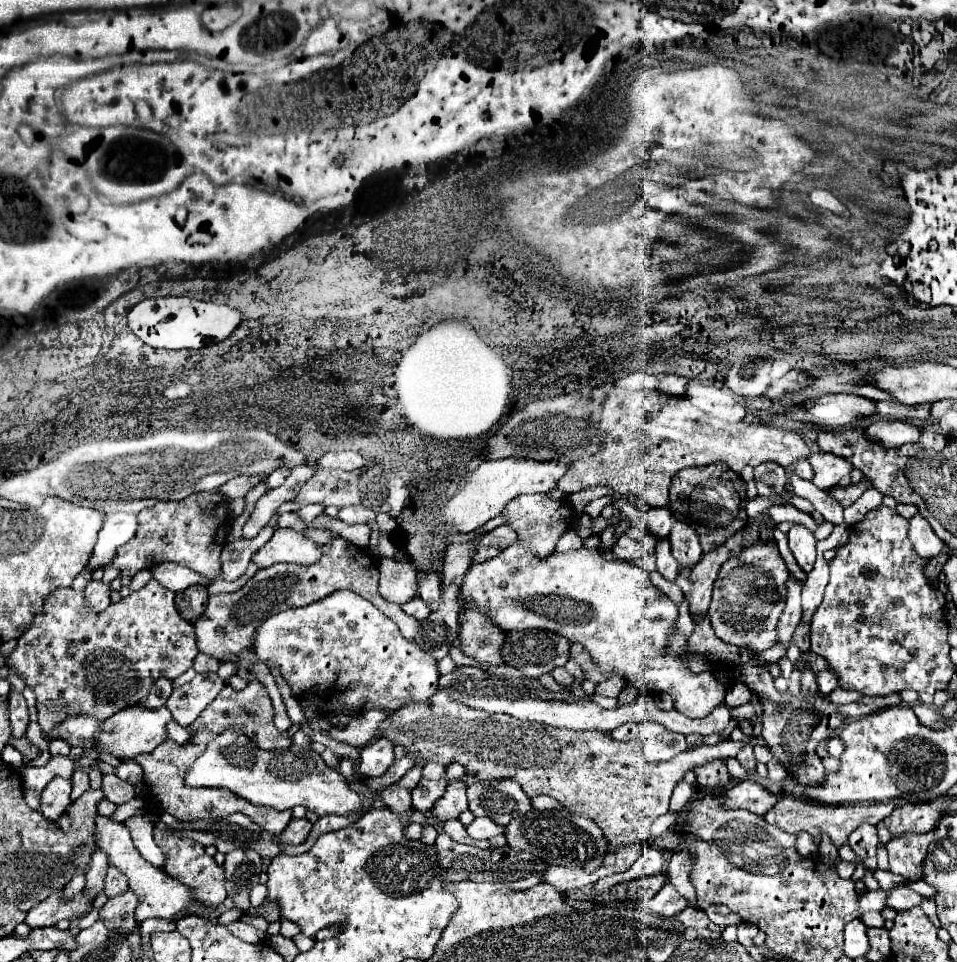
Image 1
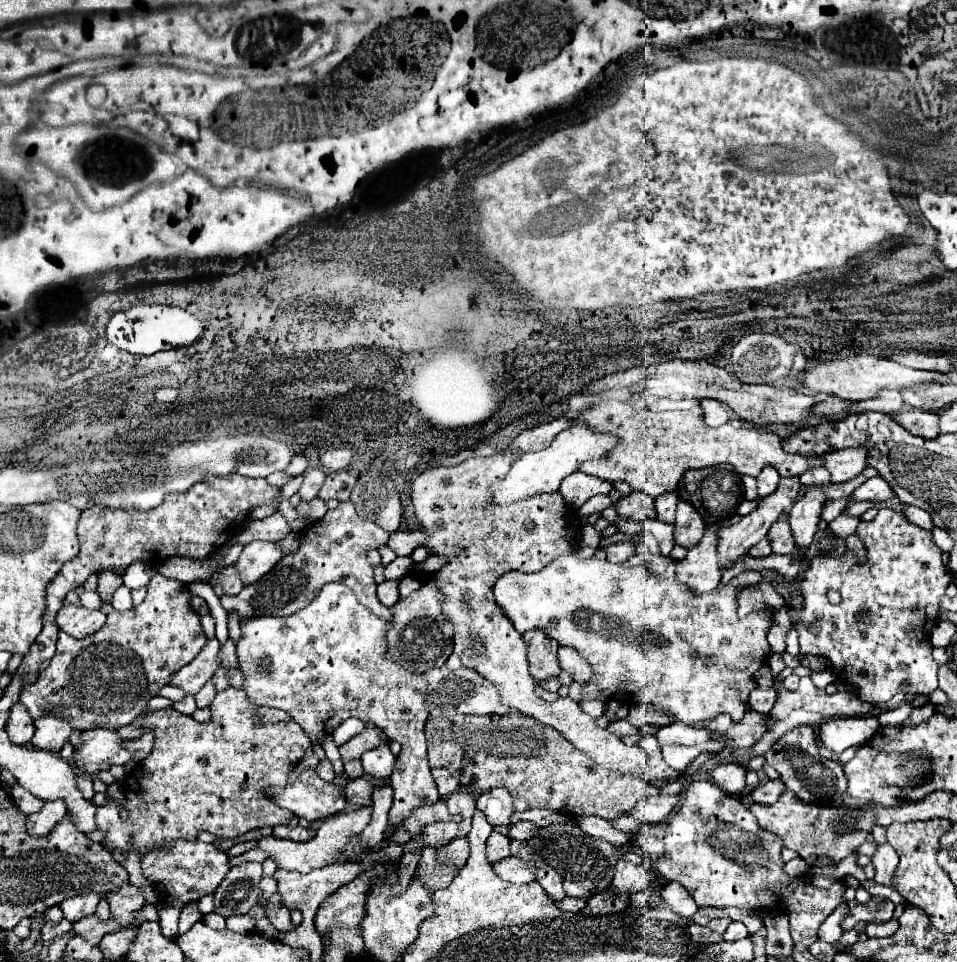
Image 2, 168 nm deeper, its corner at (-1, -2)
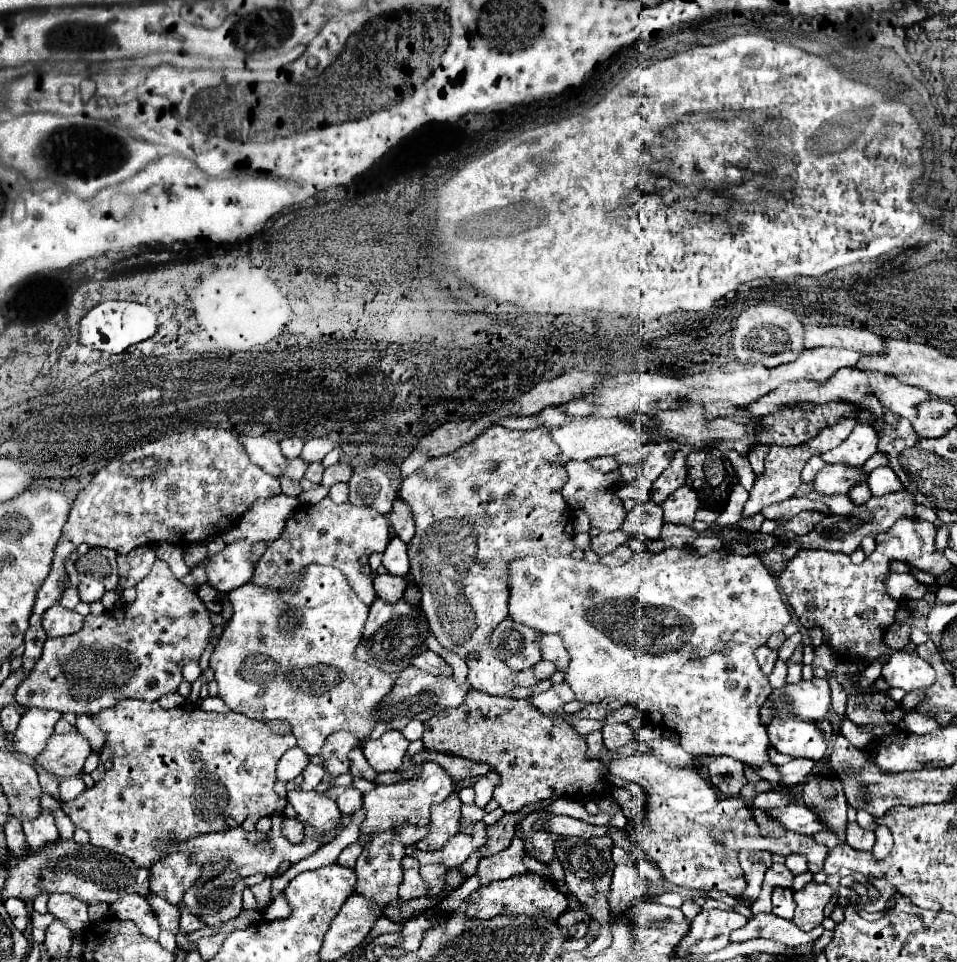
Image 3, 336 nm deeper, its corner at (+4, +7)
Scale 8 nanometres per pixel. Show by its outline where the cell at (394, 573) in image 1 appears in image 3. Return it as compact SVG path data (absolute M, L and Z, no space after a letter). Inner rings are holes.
M375 575L373 585L377 591L377 597L385 599L387 603L395 603L401 599L407 587L407 581L403 577L393 577L393 575Z

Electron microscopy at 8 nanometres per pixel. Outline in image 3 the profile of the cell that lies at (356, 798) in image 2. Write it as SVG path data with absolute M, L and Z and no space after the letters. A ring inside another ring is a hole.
M331 787L325 791L325 795L337 801L341 813L345 815L353 815L363 805L363 793L355 787Z

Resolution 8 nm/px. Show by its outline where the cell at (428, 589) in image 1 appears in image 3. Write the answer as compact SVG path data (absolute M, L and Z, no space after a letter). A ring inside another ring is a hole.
M397 499L395 505L393 505L393 511L389 513L389 523L391 527L395 529L397 537L403 541L403 543L409 543L415 535L415 523L413 523L413 517L411 517L411 509L405 501Z

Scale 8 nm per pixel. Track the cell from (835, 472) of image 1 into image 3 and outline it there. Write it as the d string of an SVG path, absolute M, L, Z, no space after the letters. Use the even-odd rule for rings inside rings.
M855 425L851 435L835 449L821 455L825 463L849 463L861 467L873 453L877 453L877 433L869 425Z

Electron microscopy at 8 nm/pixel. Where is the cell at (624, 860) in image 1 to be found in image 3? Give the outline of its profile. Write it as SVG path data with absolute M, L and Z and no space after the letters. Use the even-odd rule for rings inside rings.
M617 865L611 881L609 909L611 915L621 915L643 897L643 881L633 865Z

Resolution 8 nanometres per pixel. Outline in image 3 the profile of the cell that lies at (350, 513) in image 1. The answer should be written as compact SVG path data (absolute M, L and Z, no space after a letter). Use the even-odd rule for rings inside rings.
M325 497L317 505L301 505L293 517L287 521L283 535L273 541L253 575L253 583L257 587L277 589L277 591L291 591L291 577L299 577L299 573L311 565L331 565L343 571L343 575L353 583L358 578L359 599L368 606L377 599L371 577L361 573L361 557L371 555L377 551L385 551L389 545L389 523L385 515L377 513L371 507L355 507L351 503L333 503Z

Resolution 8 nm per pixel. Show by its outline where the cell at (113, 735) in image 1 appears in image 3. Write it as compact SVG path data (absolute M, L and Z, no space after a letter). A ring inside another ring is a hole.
M71 731L65 735L53 735L47 741L47 747L39 753L37 763L59 775L59 777L73 777L83 771L85 759L93 753L89 741L79 731Z

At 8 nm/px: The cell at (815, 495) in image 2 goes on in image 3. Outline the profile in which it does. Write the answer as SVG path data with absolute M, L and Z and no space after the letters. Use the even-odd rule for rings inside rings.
M825 465L817 475L815 483L811 483L811 489L819 495L841 495L847 493L855 483L863 483L867 479L867 473L861 469L849 467L849 465Z

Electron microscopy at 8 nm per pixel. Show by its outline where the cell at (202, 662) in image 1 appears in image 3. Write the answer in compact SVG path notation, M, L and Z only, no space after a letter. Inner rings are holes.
M189 661L189 663L185 663L185 667L183 667L183 681L187 681L187 683L195 683L199 675L201 675L201 667L199 667L197 661Z

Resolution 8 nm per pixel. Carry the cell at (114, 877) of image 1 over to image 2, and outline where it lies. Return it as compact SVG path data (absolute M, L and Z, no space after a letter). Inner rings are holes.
M124 884L118 892L106 896L106 900L110 904L110 914L116 922L136 928L136 912L144 906L144 896L136 886Z

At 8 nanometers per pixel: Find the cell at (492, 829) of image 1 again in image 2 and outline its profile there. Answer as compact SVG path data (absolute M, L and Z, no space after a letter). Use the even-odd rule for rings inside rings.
M518 822L512 824L508 838L512 840L528 840L528 838L536 838L538 836L538 826L534 826L532 822Z

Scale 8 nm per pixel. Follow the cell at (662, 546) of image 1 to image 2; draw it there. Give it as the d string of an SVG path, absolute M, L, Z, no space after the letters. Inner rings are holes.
M654 518L654 520L644 520L642 528L652 534L652 538L658 542L662 554L668 556L670 550L674 548L674 536L672 536L674 528L672 528L672 524L666 524L666 522L660 522L660 520Z

